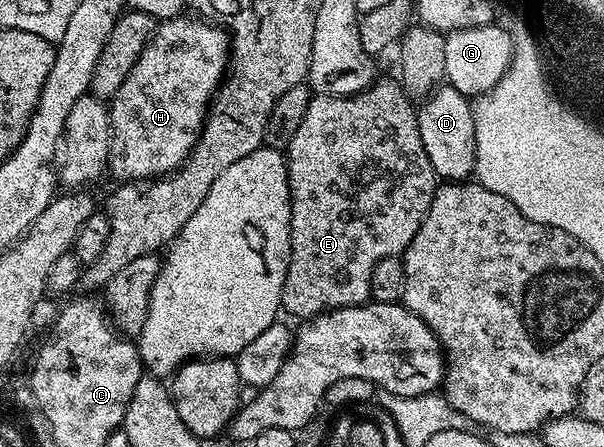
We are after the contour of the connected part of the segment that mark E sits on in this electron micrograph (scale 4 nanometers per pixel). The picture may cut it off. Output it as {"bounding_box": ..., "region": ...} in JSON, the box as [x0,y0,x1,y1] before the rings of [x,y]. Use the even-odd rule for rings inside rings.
{"bounding_box":[280,80,438,319],"region":[[[399,80],[373,81],[368,89],[353,92],[352,97],[320,97],[313,96],[310,107],[306,107],[306,116],[298,131],[294,131],[294,139],[288,144],[286,160],[288,162],[288,182],[290,183],[290,263],[286,271],[286,283],[282,287],[280,304],[283,312],[293,313],[299,319],[317,317],[319,313],[329,313],[331,309],[363,305],[372,296],[370,291],[370,275],[374,267],[387,257],[400,257],[404,248],[418,235],[418,227],[426,219],[430,211],[430,203],[438,188],[438,178],[434,167],[430,167],[430,159],[426,159],[426,147],[422,147],[422,135],[418,131],[418,112],[413,98],[409,97]]]}

